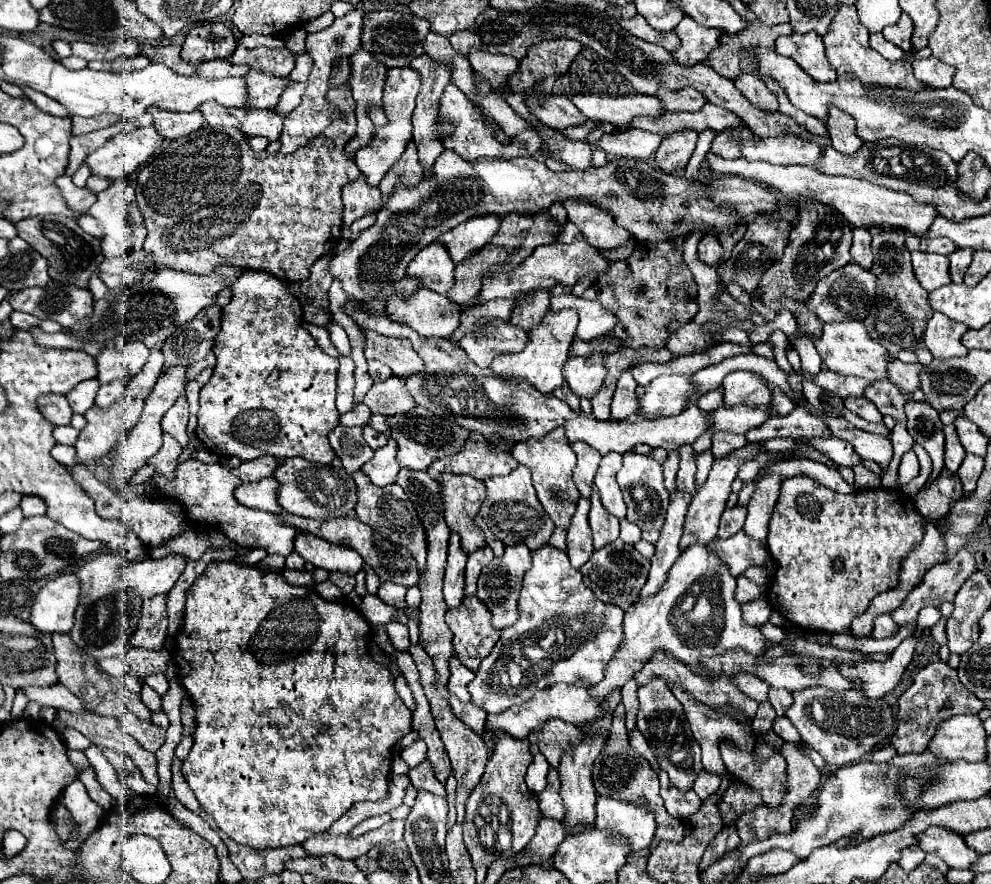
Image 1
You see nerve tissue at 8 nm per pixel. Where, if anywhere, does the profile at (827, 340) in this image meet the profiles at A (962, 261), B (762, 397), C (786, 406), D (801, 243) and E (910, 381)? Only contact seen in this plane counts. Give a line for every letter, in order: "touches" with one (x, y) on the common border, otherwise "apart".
A: apart
B: apart
C: apart
D: touches (814, 334)
E: touches (885, 367)

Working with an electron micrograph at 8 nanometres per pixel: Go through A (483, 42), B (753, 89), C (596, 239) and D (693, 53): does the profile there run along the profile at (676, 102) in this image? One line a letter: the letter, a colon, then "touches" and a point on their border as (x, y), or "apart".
A: touches (682, 88)
B: apart
C: apart
D: apart

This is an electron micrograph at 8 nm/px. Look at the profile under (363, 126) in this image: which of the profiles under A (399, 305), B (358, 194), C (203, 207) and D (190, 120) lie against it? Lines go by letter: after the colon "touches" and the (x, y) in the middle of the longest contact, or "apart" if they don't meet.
A: apart
B: apart
C: touches (356, 123)
D: apart

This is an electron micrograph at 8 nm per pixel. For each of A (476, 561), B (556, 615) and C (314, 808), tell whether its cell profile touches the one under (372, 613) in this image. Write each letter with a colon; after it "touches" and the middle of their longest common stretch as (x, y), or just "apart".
A: apart
B: apart
C: touches (365, 618)

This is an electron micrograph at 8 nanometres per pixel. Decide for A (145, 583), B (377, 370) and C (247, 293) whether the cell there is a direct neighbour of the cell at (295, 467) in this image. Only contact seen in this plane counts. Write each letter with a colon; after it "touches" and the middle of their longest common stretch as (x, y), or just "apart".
A: apart
B: apart
C: touches (305, 459)

